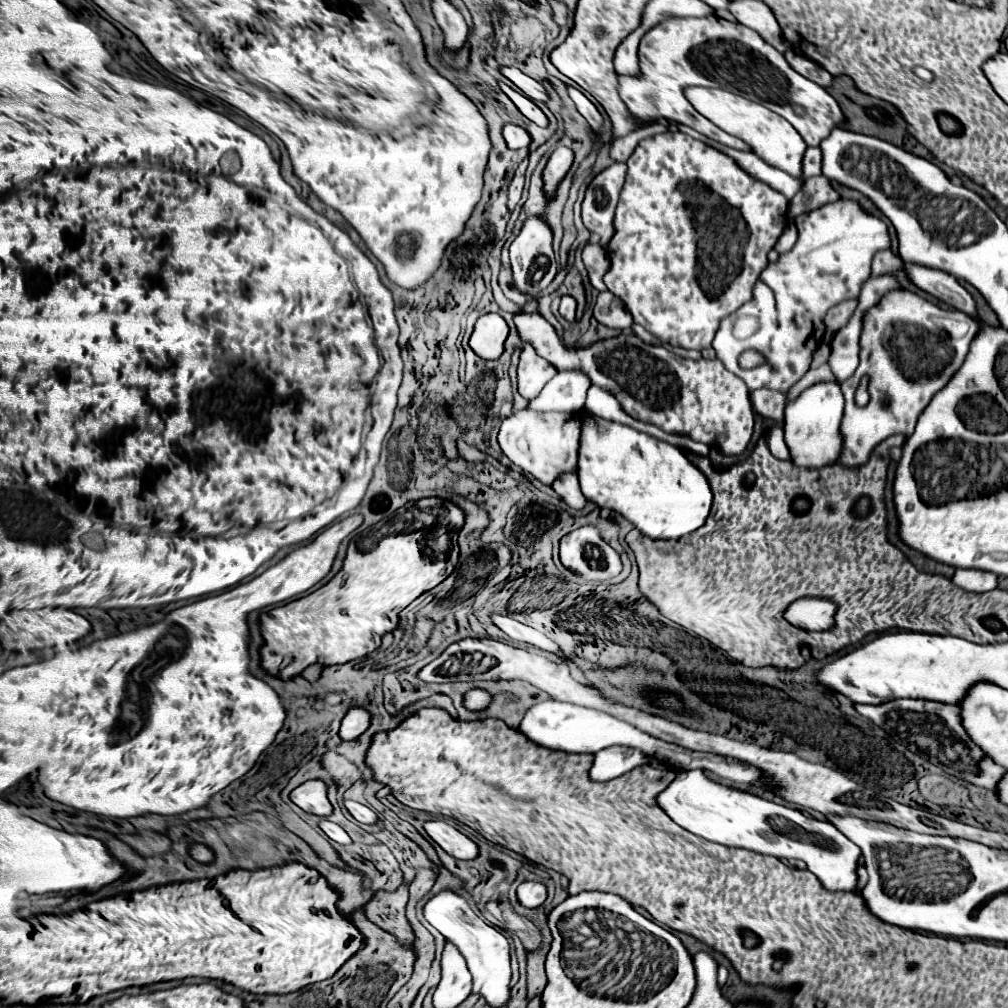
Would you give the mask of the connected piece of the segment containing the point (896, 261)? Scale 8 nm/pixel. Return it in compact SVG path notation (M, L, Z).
M883 250L883 252L877 252L875 258L873 258L873 268L871 268L873 276L887 276L887 274L893 274L895 270L903 270L903 260L893 254L891 250Z

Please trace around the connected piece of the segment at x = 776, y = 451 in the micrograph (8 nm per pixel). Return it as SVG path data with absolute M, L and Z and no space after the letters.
M773 425L773 428L767 430L767 444L769 444L769 450L775 458L781 460L789 460L789 450L784 440L784 431L780 425Z

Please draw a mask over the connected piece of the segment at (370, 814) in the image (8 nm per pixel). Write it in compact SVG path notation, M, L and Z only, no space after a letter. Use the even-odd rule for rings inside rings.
M345 800L345 808L361 824L373 824L377 820L377 814L369 806L365 806L365 804L359 804L359 802L353 802L353 800Z

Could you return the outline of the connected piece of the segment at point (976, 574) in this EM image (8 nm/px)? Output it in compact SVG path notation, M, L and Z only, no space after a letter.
M955 570L951 582L969 592L987 592L997 588L997 576L983 570Z

